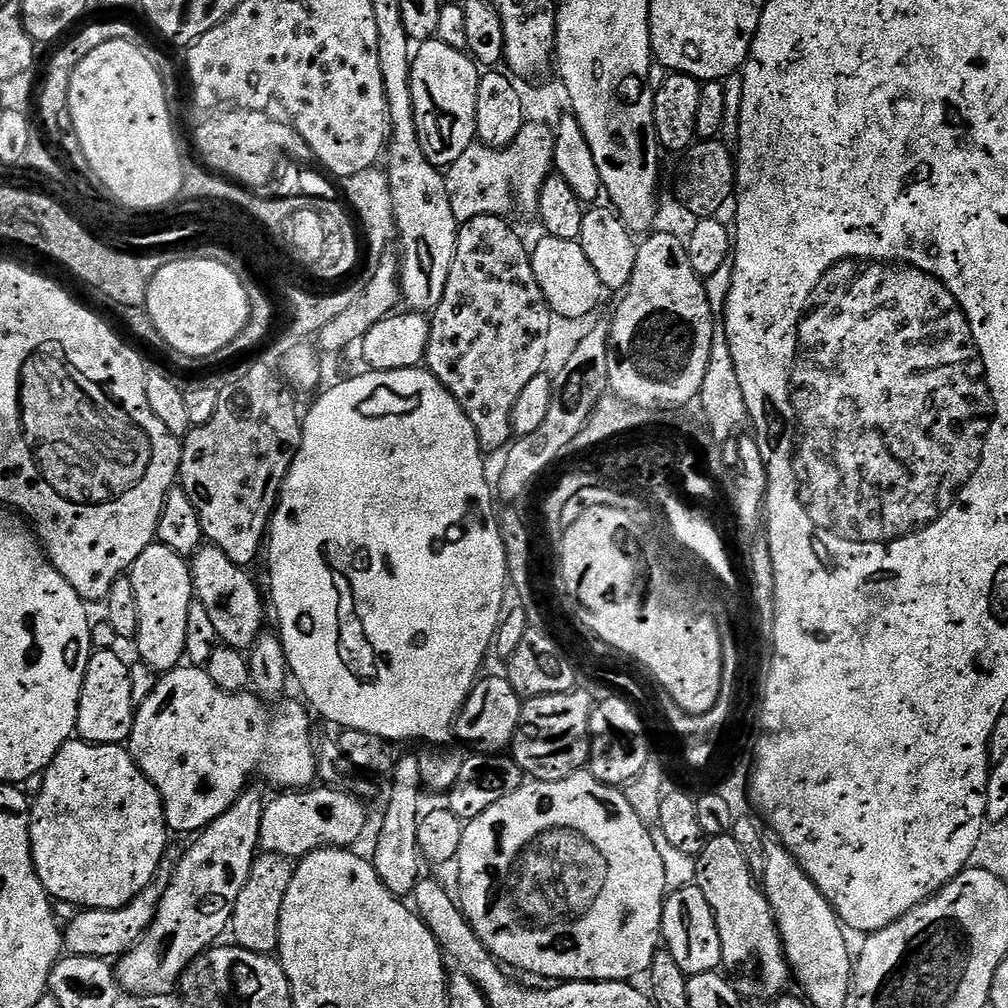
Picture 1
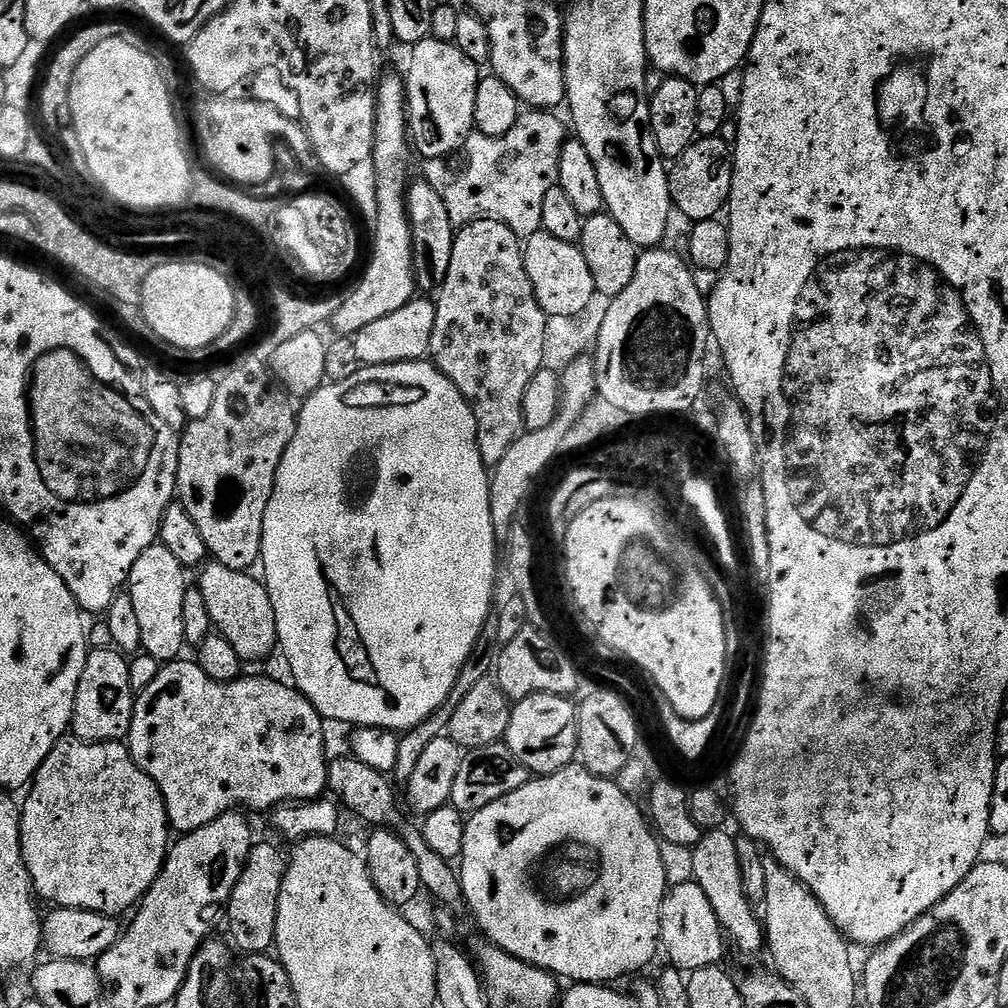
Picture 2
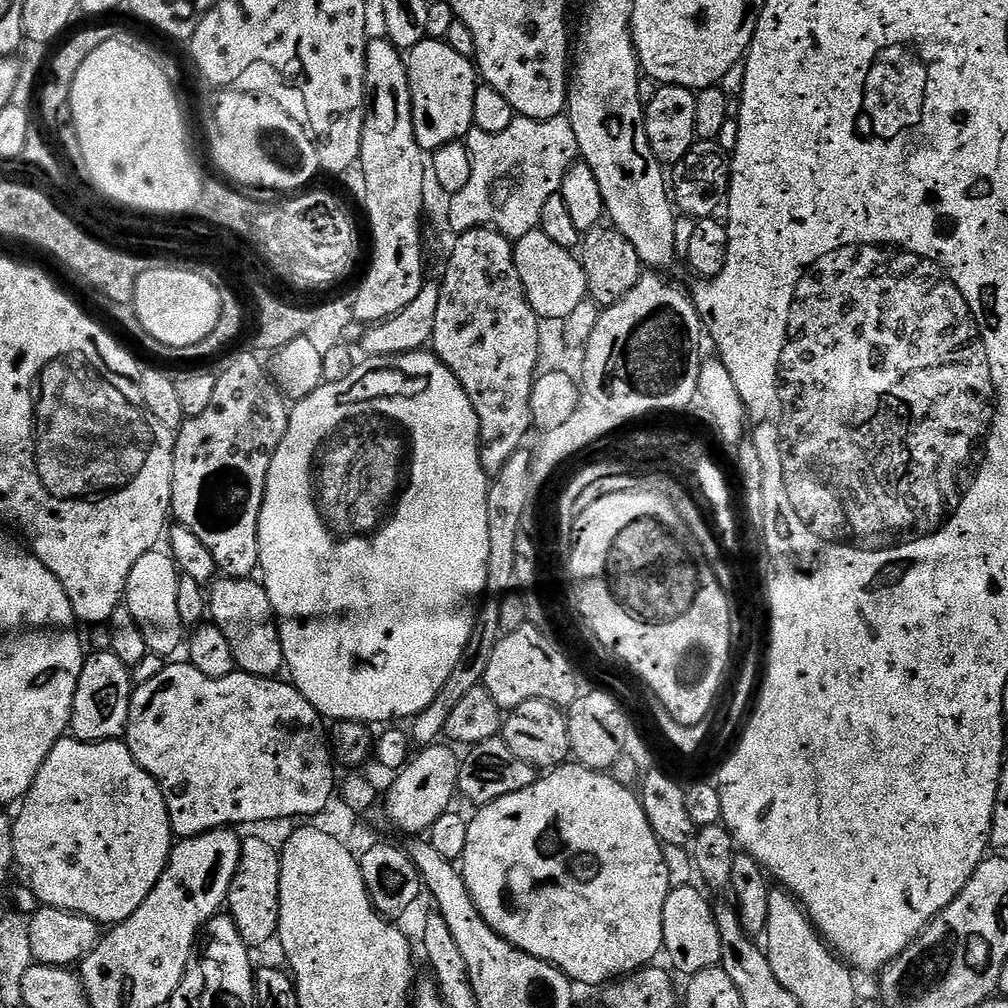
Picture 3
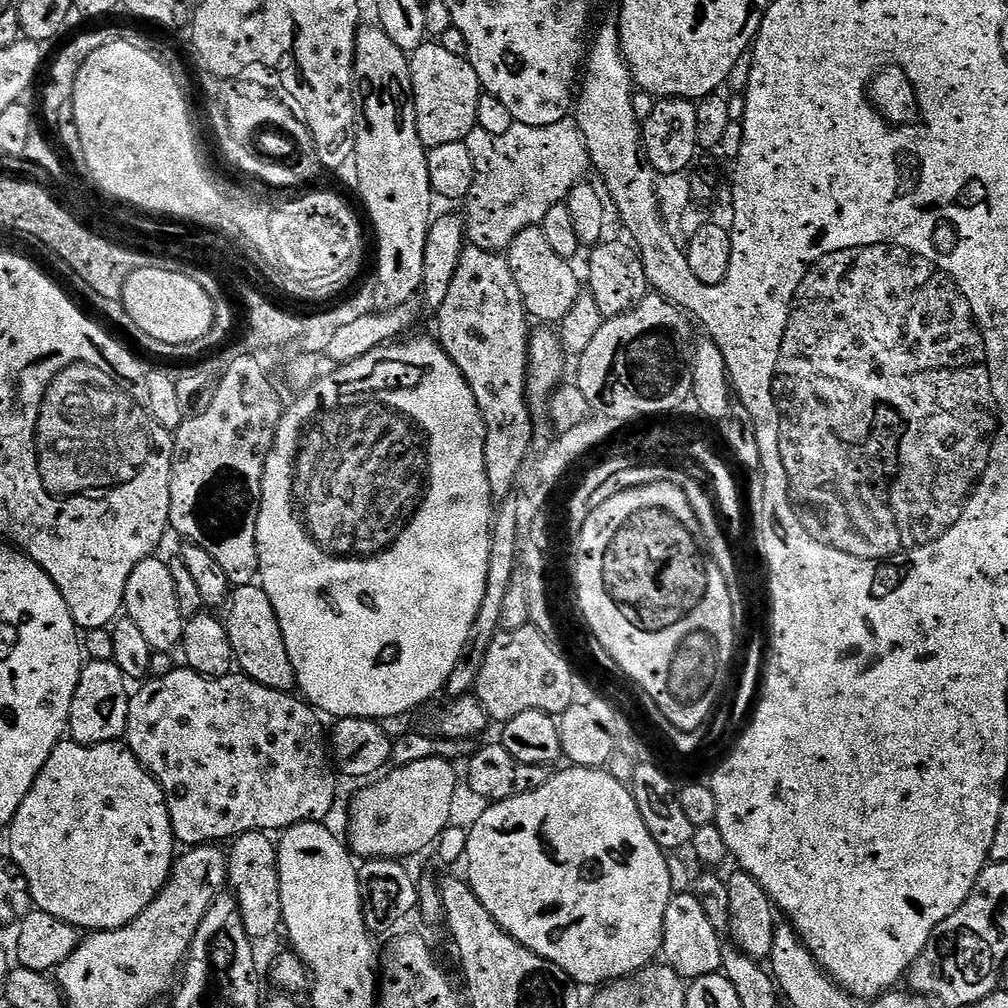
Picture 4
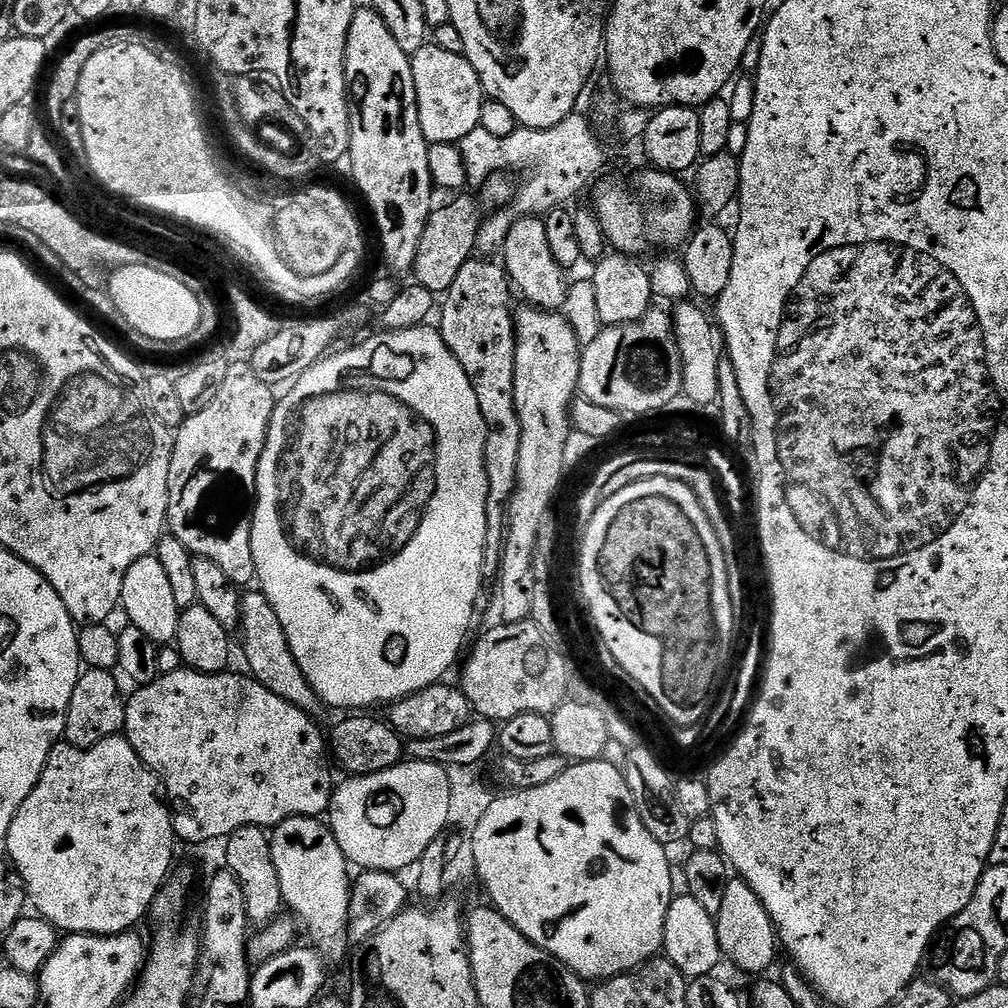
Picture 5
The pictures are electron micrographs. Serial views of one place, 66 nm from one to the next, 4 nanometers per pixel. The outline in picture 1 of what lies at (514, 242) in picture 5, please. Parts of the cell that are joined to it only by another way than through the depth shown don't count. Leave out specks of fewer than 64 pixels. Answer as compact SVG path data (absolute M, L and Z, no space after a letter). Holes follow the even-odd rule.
M547 234L541 235L541 240L531 245L530 255L534 266L534 278L538 278L538 286L542 286L542 294L548 307L552 309L553 317L562 319L582 318L597 311L600 299L606 296L606 289L586 259L585 252L579 240L554 238Z

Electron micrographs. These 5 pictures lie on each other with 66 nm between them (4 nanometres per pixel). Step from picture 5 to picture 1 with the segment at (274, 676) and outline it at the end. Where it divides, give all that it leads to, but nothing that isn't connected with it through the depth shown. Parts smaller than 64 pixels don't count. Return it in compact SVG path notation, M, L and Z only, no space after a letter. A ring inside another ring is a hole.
M205 543L192 555L190 567L192 570L192 591L195 599L200 600L202 606L206 606L206 614L210 614L210 619L216 631L217 641L221 645L230 648L240 648L247 645L250 638L260 635L265 627L264 604L266 608L266 600L265 597L264 600L260 597L260 592L256 589L255 582L248 577L249 569L247 567L230 562L230 558L226 558L226 554L222 554L222 550L218 550L209 543Z

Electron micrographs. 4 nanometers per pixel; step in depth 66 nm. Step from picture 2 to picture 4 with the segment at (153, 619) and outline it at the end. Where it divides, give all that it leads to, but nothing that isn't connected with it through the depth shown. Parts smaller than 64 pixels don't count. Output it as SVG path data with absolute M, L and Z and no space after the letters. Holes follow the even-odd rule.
M149 558L134 566L130 582L126 582L123 611L138 626L153 652L172 652L181 647L185 617L178 610L178 594L174 594L174 578L165 561Z

